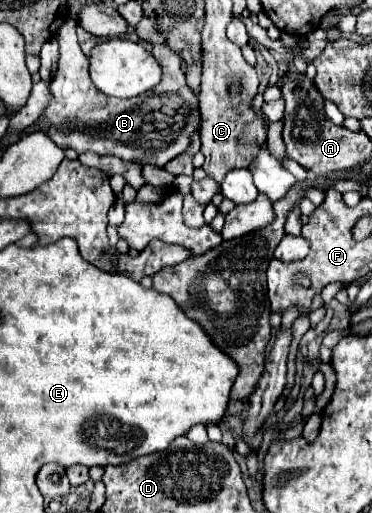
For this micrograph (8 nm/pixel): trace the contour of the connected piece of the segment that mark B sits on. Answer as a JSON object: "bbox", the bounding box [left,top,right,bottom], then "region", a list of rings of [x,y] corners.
{"bbox":[37,20,201,166],"region":[[[65,20],[65,26],[61,26],[55,36],[59,42],[59,68],[49,84],[53,100],[37,120],[51,122],[51,128],[45,132],[53,138],[53,142],[59,148],[69,146],[79,154],[87,150],[95,154],[113,154],[141,166],[165,166],[177,154],[185,152],[191,144],[191,134],[199,130],[201,114],[197,96],[185,82],[179,56],[167,46],[155,46],[153,54],[163,70],[163,80],[137,98],[109,98],[97,92],[89,78],[89,60],[77,44],[75,28],[75,20]]]}

